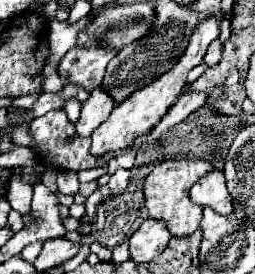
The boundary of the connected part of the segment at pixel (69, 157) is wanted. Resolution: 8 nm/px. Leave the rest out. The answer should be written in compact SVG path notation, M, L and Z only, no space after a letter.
M51 111L43 117L37 117L29 125L29 135L33 139L33 151L39 157L39 163L57 169L57 171L81 171L91 167L103 167L105 155L91 155L91 137L79 137L75 125L67 119L65 111Z

